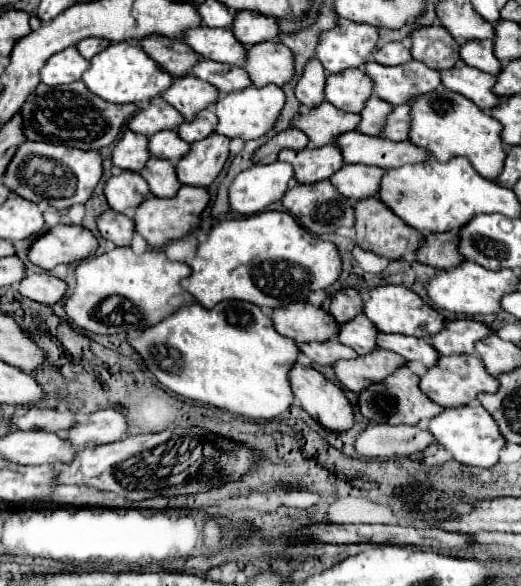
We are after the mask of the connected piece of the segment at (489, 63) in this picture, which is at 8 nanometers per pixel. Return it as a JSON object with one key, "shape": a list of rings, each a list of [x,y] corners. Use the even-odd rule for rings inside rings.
{"shape":[[[491,39],[485,41],[467,41],[465,45],[461,45],[459,55],[463,59],[463,63],[481,69],[485,73],[495,75],[495,71],[499,71],[499,61],[495,59],[495,55],[491,53]]]}

